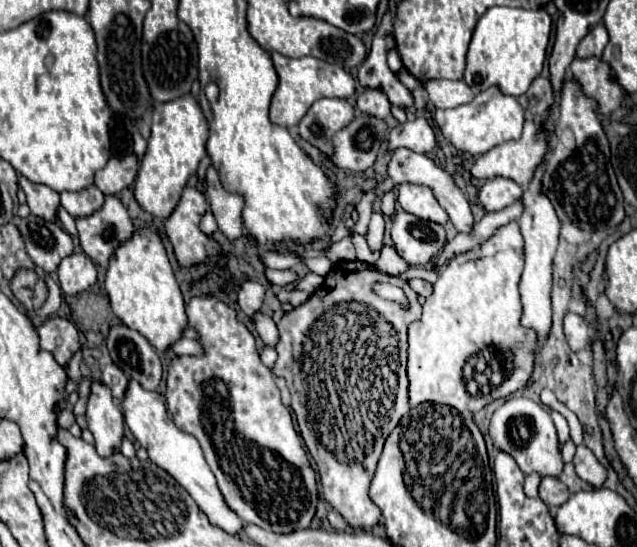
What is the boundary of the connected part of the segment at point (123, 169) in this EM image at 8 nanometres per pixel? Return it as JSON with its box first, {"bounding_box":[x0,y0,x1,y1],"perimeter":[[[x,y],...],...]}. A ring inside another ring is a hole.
{"bounding_box":[95,153,139,195],"perimeter":[[[135,153],[123,157],[123,159],[109,159],[109,163],[97,171],[95,175],[95,185],[105,193],[105,195],[115,195],[123,187],[131,185],[135,181],[135,175],[139,171],[139,157]]]}

